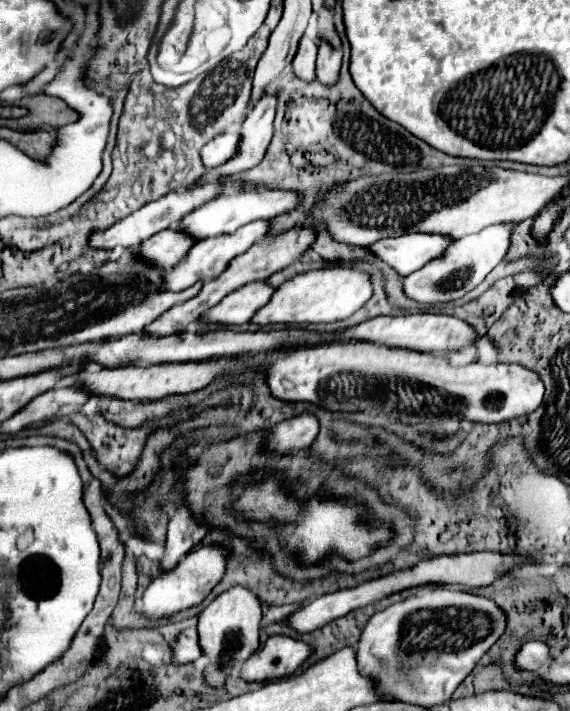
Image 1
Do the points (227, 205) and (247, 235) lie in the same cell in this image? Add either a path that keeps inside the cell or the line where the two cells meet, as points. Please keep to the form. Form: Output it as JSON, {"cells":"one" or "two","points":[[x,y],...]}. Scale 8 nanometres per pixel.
{"cells":"two","points":[[195,242],[214,236],[221,236],[222,234],[233,234],[242,226],[257,222],[258,220],[269,221]]}

